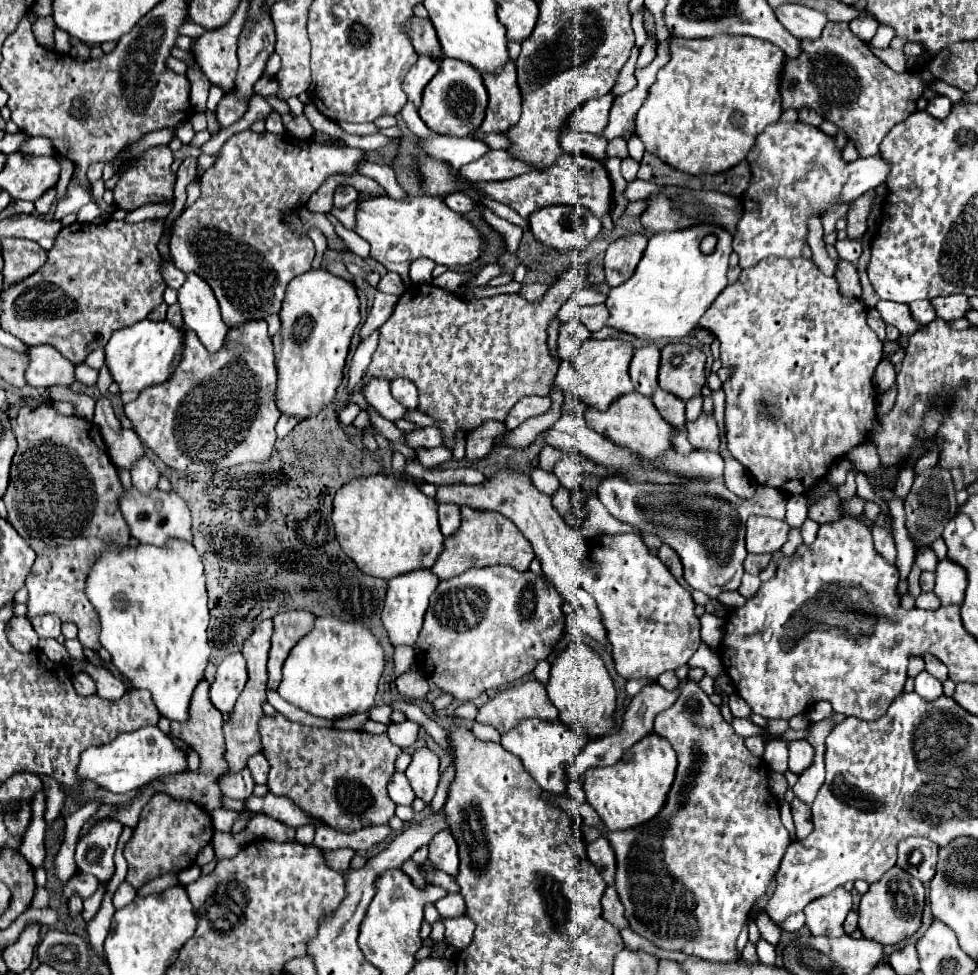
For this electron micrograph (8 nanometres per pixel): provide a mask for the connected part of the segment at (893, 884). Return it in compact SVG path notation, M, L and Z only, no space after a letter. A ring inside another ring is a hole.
M892 867L884 873L878 883L872 883L868 893L862 895L858 913L858 929L862 931L864 939L872 939L880 945L896 945L908 937L912 937L920 929L924 909L924 885L908 875L900 867Z

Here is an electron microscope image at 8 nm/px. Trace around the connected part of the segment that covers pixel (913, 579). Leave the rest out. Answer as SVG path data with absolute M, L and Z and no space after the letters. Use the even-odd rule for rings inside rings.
M912 565L912 571L908 575L908 593L912 593L914 597L920 595L920 585L918 585L918 577L920 577L922 569L918 565Z

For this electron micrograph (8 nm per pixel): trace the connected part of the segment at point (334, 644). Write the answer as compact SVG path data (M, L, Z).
M318 617L312 631L292 647L282 667L278 695L298 709L336 721L374 705L378 681L384 669L384 651L376 637L364 627L336 617Z

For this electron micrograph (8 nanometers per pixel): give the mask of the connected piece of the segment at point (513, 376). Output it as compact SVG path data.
M584 265L572 267L566 275L562 275L544 295L540 303L528 303L518 293L514 295L494 295L474 301L462 301L450 291L444 291L436 285L420 283L410 285L408 291L396 303L392 317L380 327L378 347L372 355L368 369L362 375L360 389L364 389L370 379L396 379L406 377L418 387L420 397L420 411L438 419L440 429L444 433L444 445L454 447L454 433L458 429L470 431L478 427L482 421L504 421L510 407L528 395L548 397L552 391L552 383L558 371L554 357L550 355L548 347L548 323L558 313L562 303L570 297L576 283L584 285L588 277L588 269Z

